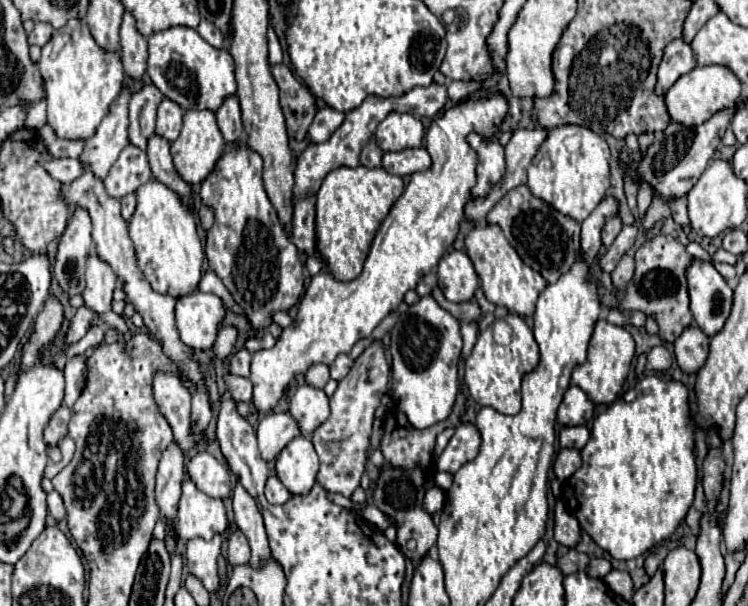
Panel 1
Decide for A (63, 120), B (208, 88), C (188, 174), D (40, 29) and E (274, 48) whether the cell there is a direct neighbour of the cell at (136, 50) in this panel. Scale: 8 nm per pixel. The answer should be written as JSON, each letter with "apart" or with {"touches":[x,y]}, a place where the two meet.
{"A":{"touches":[122,64]},"B":{"touches":[148,54]},"C":"apart","D":"apart","E":"apart"}

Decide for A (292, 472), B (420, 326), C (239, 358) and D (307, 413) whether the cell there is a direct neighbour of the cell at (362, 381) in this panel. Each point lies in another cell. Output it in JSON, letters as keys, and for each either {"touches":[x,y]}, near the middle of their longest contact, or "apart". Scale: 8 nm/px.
{"A":{"touches":[318,458]},"B":{"touches":[390,376]},"C":"apart","D":{"touches":[324,420]}}

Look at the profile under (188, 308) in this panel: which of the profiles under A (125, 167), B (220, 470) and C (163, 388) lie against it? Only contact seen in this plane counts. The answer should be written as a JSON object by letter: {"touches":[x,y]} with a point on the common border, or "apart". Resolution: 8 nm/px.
{"A":"apart","B":"apart","C":"apart"}

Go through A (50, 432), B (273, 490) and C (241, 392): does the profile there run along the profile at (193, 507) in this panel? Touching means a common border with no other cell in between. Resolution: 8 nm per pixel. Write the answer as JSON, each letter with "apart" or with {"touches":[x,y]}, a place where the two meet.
{"A":"apart","B":"apart","C":"apart"}

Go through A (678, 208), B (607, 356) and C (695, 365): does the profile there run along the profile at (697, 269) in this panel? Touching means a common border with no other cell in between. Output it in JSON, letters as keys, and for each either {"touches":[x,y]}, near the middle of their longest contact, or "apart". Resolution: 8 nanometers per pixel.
{"A":"apart","B":"apart","C":{"touches":[702,330]}}

